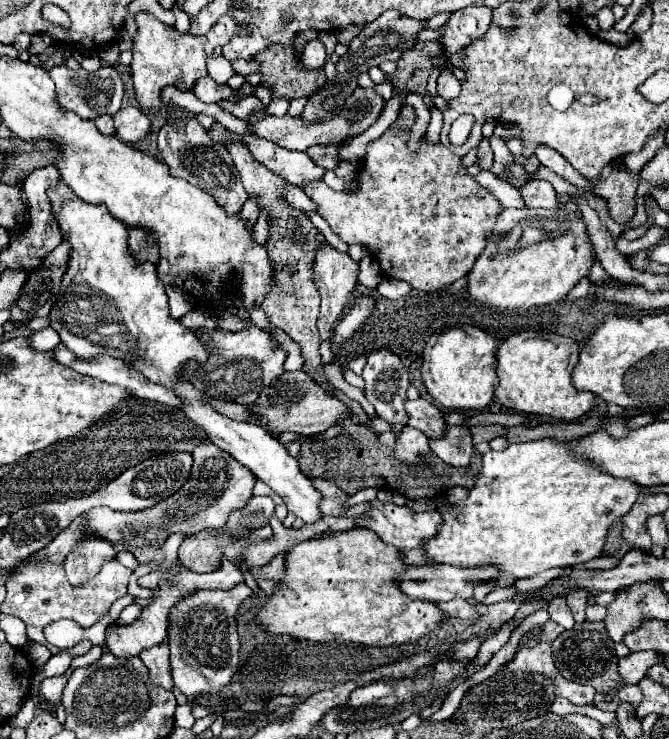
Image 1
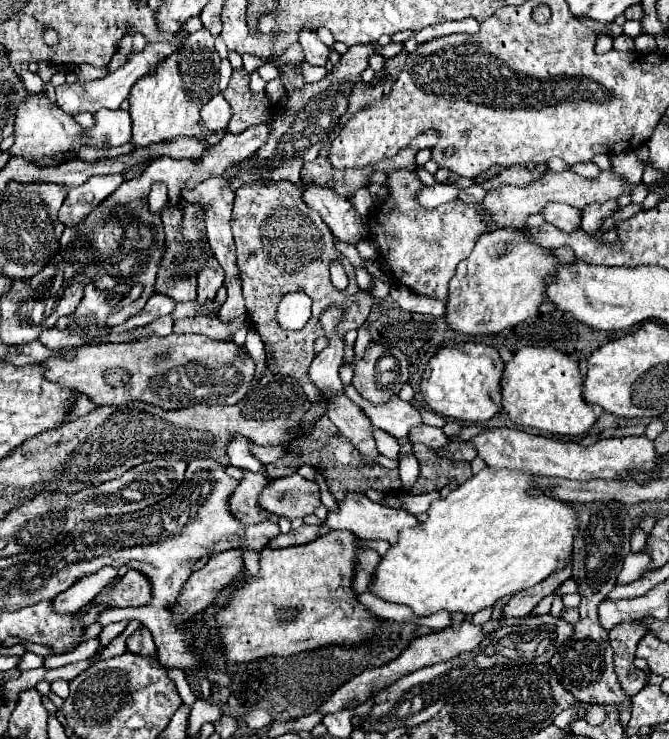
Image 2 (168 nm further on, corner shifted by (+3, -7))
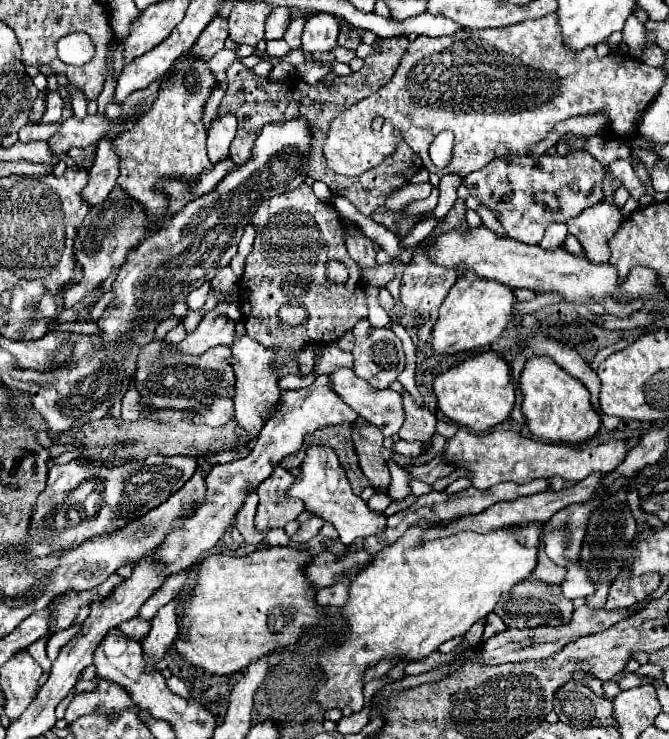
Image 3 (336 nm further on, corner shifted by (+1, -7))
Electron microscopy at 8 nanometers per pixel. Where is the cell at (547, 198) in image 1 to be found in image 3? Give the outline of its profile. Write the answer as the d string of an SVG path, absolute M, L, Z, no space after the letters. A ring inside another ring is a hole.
M599 203L593 205L591 209L585 209L579 217L573 217L567 221L569 233L575 235L583 249L585 257L595 263L607 263L611 253L609 253L609 239L615 235L615 229L619 229L623 221L623 215L617 207Z

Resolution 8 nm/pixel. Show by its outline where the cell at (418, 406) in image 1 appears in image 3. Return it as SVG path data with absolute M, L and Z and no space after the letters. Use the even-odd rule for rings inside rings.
M339 367L329 375L329 385L331 389L361 417L365 417L371 425L377 425L379 431L385 437L395 435L401 425L403 425L403 405L401 405L401 395L391 391L391 389L371 389L371 385L367 385L367 381L361 381L361 377L355 375L353 369L347 367Z

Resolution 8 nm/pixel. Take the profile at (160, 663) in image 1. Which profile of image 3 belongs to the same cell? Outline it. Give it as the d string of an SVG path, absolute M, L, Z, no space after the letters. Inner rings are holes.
M135 615L135 619L131 617L129 621L123 621L123 623L119 625L119 631L123 631L127 637L131 637L131 639L135 639L135 641L141 641L141 639L149 633L149 629L151 629L149 621L141 619L139 615Z

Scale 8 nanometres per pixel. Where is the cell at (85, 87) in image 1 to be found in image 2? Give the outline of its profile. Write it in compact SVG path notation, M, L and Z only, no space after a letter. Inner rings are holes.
M147 43L147 47L143 49L143 53L139 55L133 55L123 67L119 67L115 73L109 73L107 77L103 79L95 79L95 81L87 81L87 83L73 83L73 85L59 85L55 87L55 95L57 95L57 105L67 111L69 115L77 115L77 113L83 113L83 111L89 111L89 113L97 113L101 107L107 107L107 109L119 109L119 105L123 103L123 99L127 99L133 83L151 73L157 65L157 61L161 61L163 57L167 57L169 53L175 51L175 45L171 43Z

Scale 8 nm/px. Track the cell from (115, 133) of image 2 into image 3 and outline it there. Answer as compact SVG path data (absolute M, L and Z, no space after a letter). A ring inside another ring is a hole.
M75 115L65 119L61 123L61 127L57 129L55 135L51 135L47 139L49 151L53 155L63 155L67 153L71 147L89 147L89 145L97 145L99 139L107 133L107 129L111 127L111 119L107 119L105 115L87 115L83 119L77 119Z

